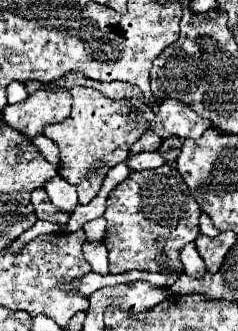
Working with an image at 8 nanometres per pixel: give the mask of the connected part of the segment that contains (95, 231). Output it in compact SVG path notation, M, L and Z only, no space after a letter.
M99 217L97 219L88 221L83 225L83 231L87 235L87 241L89 243L97 243L97 241L103 241L105 237L107 222L104 217Z

